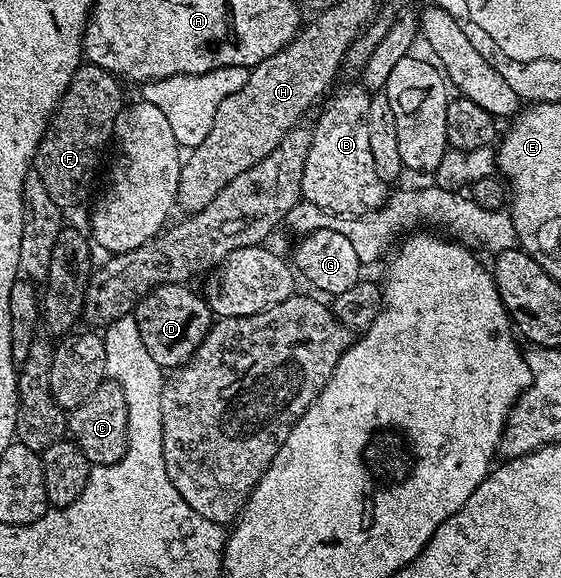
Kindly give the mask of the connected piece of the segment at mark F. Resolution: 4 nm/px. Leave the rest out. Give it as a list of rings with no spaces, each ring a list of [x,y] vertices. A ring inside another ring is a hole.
[[[84,64],[70,80],[60,105],[56,107],[52,121],[48,124],[48,130],[42,136],[40,147],[36,149],[34,173],[42,180],[42,184],[46,184],[46,192],[50,192],[54,204],[58,204],[61,208],[69,208],[68,206],[76,206],[79,202],[86,201],[88,193],[92,190],[92,181],[96,178],[96,165],[99,164],[104,149],[107,146],[109,149],[115,132],[115,121],[118,120],[120,110],[126,105],[124,90],[120,86],[123,86],[121,79],[111,74],[109,70]]]

